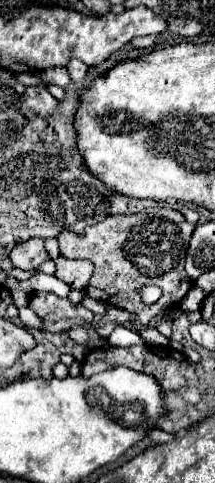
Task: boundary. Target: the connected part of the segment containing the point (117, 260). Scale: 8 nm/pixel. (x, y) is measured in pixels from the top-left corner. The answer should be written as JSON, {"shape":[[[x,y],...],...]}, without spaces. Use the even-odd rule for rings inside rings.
{"shape":[[[148,208],[142,210],[138,214],[130,214],[130,216],[110,216],[94,226],[88,226],[84,230],[84,234],[72,234],[72,232],[62,232],[56,240],[60,244],[60,256],[64,258],[86,258],[94,264],[94,274],[86,286],[86,294],[104,302],[104,304],[122,304],[128,310],[134,308],[134,314],[140,318],[142,326],[146,326],[156,314],[164,312],[166,308],[176,308],[180,304],[180,300],[186,296],[186,292],[190,290],[192,282],[184,272],[184,256],[186,256],[186,248],[190,242],[190,236],[194,232],[194,224],[186,222],[186,218],[172,208]],[[144,284],[154,284],[162,288],[162,298],[156,302],[156,306],[142,306],[140,296],[138,296],[138,288]]]}

